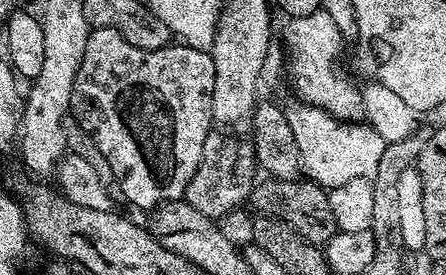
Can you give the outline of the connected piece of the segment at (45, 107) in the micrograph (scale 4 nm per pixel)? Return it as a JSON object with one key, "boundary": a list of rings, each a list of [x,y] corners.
{"boundary":[[[40,16],[40,23],[44,38],[44,58],[43,69],[39,75],[31,81],[33,87],[23,99],[23,110],[21,113],[21,122],[19,124],[19,143],[21,139],[21,159],[25,162],[24,170],[33,177],[45,177],[41,175],[52,176],[57,170],[58,163],[65,158],[67,154],[63,133],[63,118],[70,114],[71,93],[73,92],[73,82],[75,73],[79,73],[79,65],[83,65],[83,52],[87,49],[87,37],[91,30],[87,17],[83,19],[46,19]]]}

